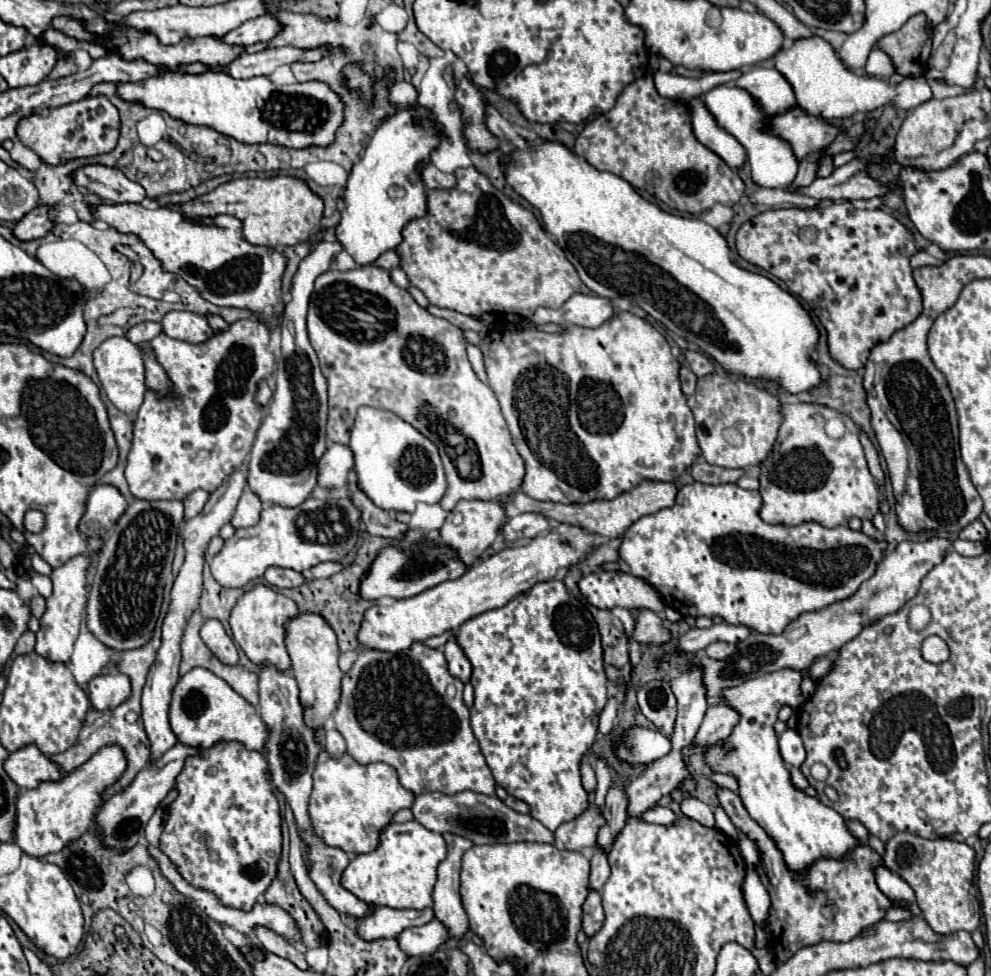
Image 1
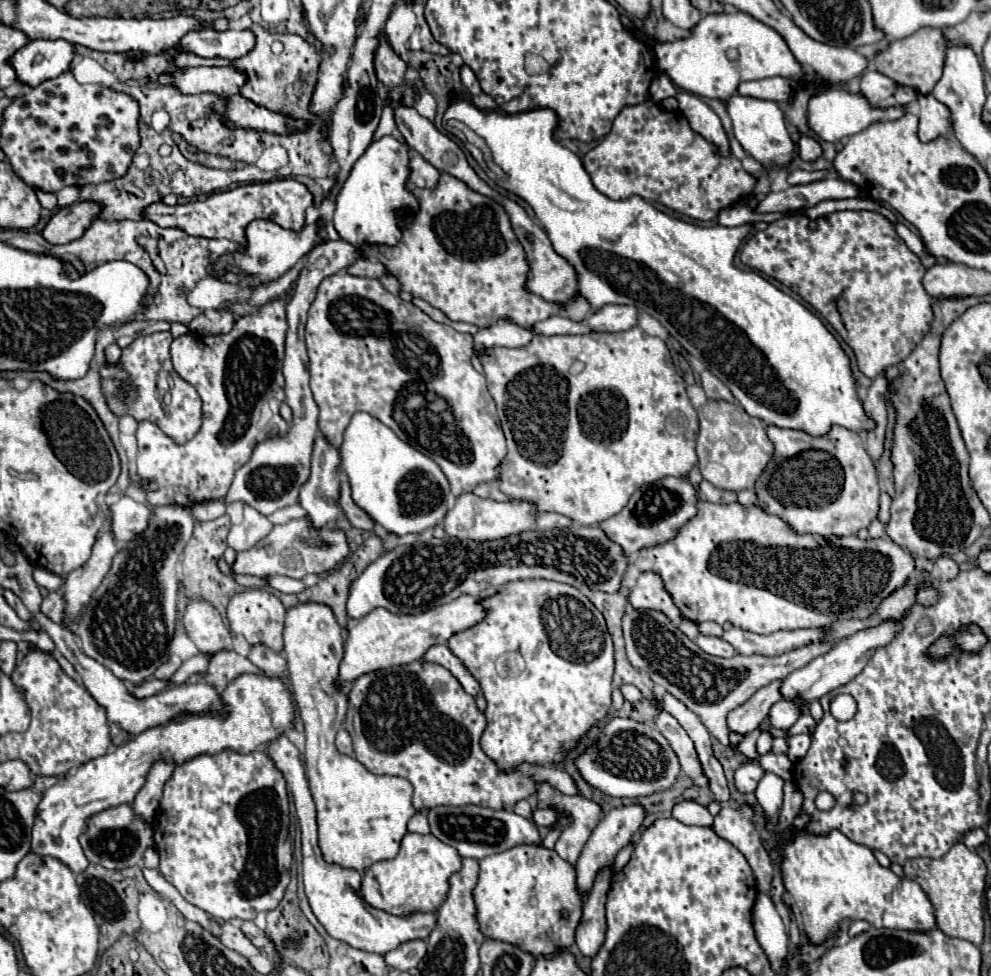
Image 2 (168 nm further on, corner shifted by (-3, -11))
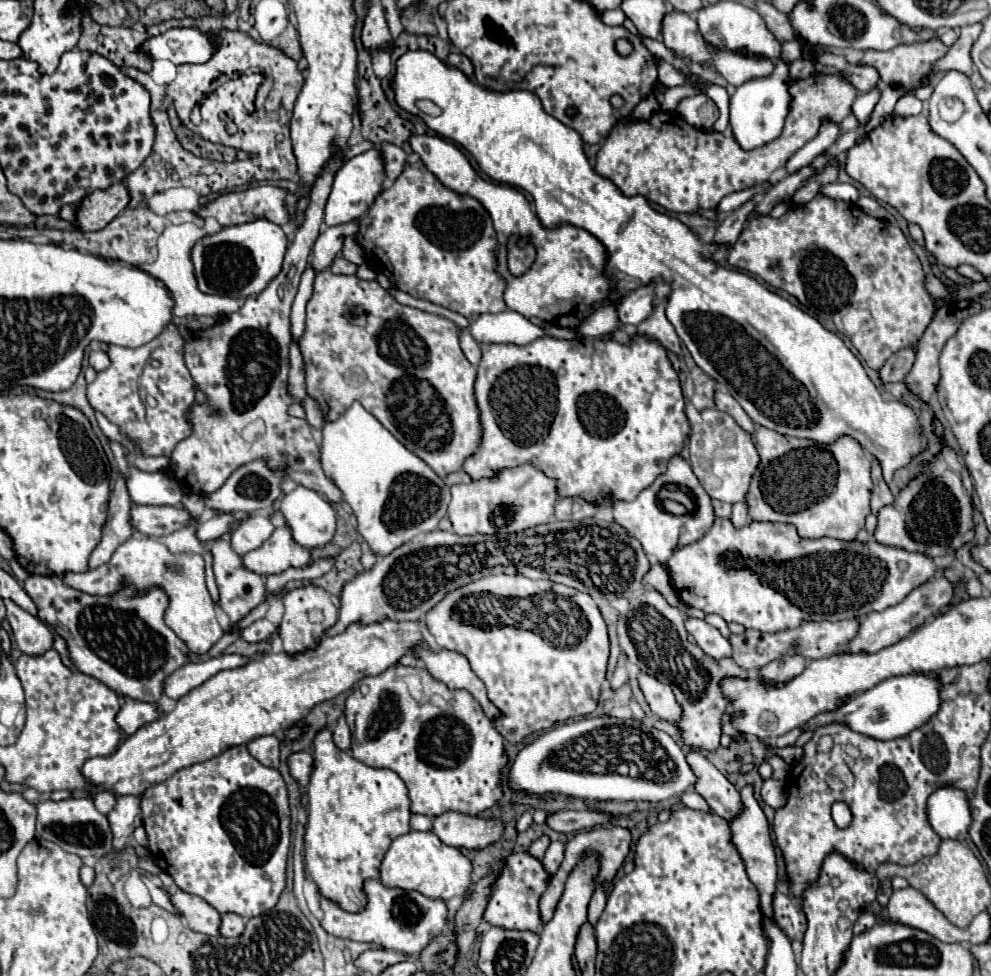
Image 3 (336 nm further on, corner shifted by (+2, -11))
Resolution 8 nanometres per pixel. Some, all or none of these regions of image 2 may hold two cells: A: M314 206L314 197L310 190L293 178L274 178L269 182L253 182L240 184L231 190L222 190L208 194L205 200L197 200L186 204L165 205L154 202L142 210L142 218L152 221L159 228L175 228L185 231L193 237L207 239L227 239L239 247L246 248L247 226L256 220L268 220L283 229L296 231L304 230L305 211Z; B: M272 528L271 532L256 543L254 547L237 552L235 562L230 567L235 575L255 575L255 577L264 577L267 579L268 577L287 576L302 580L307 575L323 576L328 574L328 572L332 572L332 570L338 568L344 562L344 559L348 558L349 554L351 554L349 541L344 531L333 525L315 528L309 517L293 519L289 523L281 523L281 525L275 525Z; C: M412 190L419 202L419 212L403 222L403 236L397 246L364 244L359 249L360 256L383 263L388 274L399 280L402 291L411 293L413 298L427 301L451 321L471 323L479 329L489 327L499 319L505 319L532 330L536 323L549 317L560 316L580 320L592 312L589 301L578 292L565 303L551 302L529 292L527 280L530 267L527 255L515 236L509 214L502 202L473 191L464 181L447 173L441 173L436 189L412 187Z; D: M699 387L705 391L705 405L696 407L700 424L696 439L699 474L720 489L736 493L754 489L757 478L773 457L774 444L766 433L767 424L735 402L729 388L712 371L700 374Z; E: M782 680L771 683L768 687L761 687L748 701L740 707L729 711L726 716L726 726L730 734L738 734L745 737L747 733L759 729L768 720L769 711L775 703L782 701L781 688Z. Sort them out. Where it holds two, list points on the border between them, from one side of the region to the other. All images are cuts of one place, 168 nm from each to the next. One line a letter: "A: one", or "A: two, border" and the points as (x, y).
A: one
B: one
C: one
D: two, border (705, 399), (716, 398), (734, 402)
E: one

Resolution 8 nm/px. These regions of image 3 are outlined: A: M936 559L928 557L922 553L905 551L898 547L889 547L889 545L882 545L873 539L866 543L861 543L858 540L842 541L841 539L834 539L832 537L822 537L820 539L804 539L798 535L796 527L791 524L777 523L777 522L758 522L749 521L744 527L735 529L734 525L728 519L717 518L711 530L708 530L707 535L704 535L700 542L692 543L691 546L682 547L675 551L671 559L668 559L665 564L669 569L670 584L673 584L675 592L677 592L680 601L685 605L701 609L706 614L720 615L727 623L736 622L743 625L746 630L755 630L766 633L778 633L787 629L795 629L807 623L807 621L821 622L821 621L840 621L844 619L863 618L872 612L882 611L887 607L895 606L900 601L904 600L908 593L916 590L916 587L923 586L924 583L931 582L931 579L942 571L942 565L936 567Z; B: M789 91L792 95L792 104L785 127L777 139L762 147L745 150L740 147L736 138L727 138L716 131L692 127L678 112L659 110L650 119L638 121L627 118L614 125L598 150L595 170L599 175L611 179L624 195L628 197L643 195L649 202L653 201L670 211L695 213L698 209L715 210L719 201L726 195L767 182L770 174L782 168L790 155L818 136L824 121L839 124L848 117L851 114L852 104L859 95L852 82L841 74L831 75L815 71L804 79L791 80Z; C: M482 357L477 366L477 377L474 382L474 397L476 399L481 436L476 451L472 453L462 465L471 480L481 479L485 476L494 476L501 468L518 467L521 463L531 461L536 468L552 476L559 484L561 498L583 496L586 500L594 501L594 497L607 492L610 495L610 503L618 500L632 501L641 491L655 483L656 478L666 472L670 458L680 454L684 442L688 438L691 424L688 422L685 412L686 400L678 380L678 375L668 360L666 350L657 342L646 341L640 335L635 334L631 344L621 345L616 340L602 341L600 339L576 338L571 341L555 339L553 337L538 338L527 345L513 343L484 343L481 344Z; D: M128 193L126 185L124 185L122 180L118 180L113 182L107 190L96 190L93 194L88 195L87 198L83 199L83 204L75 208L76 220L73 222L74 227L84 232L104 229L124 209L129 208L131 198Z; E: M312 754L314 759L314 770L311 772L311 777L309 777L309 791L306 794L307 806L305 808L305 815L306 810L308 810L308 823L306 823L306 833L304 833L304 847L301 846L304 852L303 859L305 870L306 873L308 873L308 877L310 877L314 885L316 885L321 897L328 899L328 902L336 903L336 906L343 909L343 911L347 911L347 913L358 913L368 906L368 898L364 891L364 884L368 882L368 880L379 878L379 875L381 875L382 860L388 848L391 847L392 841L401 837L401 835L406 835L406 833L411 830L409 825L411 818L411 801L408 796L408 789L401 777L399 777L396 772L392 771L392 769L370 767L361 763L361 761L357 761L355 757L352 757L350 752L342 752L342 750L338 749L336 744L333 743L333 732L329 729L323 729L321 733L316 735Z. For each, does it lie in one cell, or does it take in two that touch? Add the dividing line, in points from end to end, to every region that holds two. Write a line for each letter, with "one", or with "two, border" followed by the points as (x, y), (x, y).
A: one
B: one
C: one
D: one
E: one

